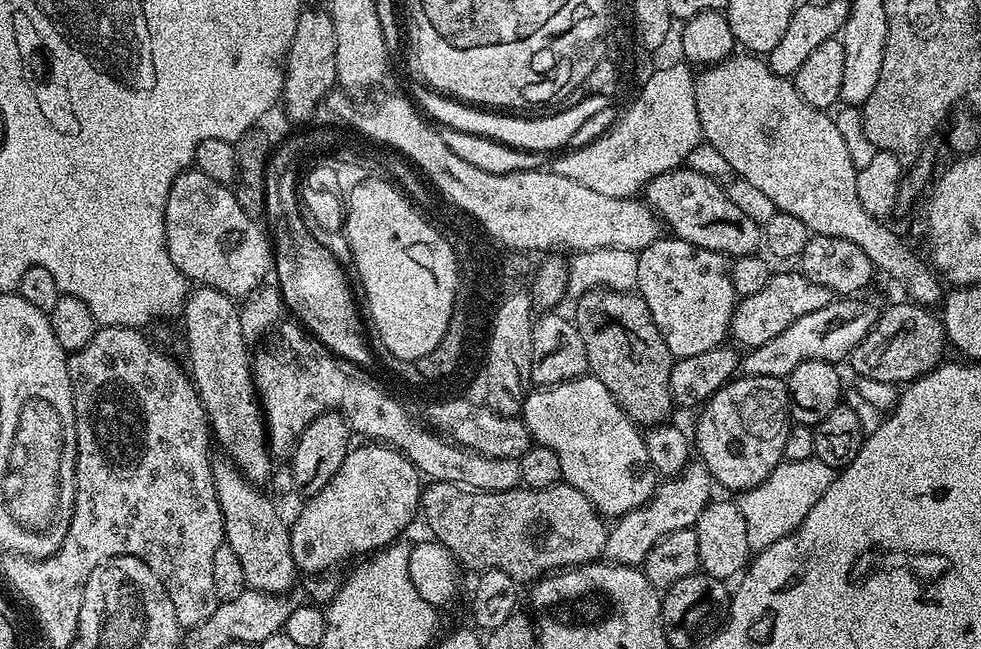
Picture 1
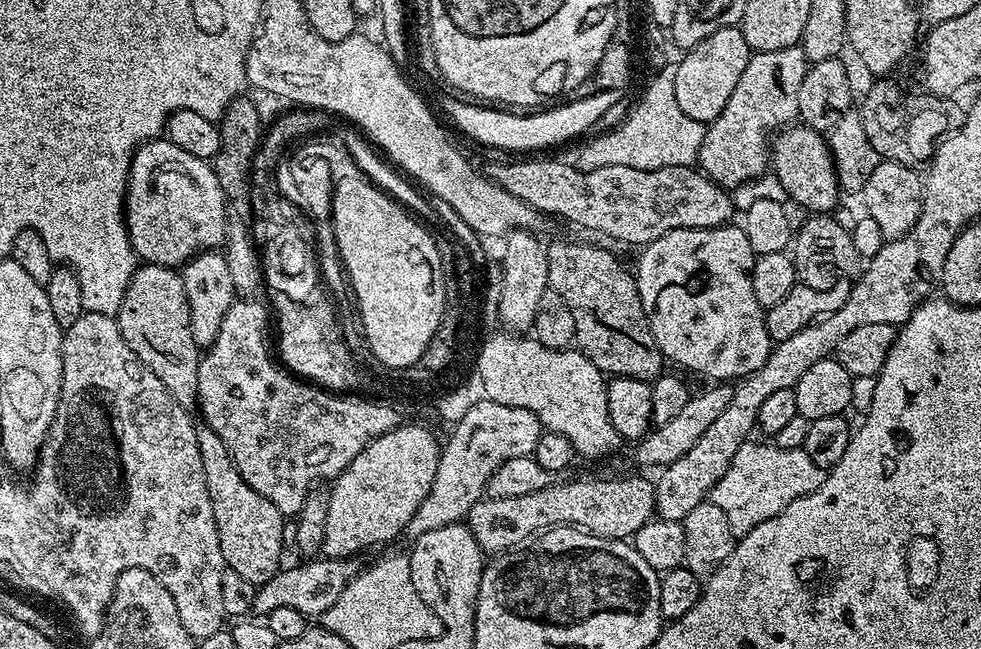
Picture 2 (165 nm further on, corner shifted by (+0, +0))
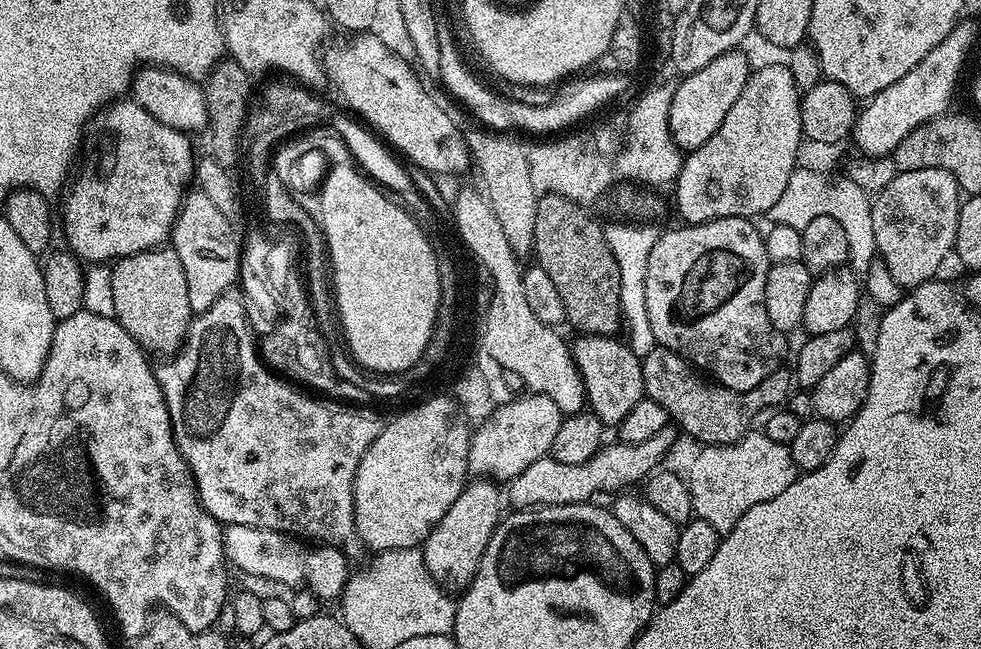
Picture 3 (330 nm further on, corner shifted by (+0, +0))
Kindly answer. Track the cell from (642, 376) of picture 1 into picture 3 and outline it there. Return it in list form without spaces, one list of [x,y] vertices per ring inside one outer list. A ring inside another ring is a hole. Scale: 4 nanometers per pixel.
[[[558,193],[541,195],[536,202],[534,214],[534,256],[537,256],[538,267],[550,274],[554,287],[558,294],[562,294],[562,306],[566,306],[566,321],[573,324],[580,334],[589,336],[616,336],[622,328],[622,317],[619,300],[619,270],[615,262],[614,254],[611,253],[605,236],[605,225],[599,224],[588,213],[587,207],[579,203],[573,203],[568,197]]]

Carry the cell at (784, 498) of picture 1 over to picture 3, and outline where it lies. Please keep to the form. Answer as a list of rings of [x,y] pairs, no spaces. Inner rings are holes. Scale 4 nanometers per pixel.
[[[752,430],[732,444],[709,444],[688,464],[686,479],[695,519],[710,522],[721,534],[729,530],[758,502],[770,502],[795,482],[798,469],[789,445],[770,442],[763,431]]]

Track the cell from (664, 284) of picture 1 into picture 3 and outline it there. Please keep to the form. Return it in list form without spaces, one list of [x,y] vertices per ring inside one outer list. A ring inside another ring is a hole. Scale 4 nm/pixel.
[[[731,216],[661,231],[646,265],[646,315],[655,343],[678,353],[693,368],[735,392],[754,390],[754,386],[781,367],[786,340],[785,333],[779,332],[766,314],[766,274],[770,261],[761,229],[752,224],[755,223],[751,219]]]

